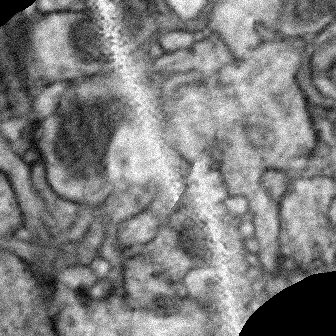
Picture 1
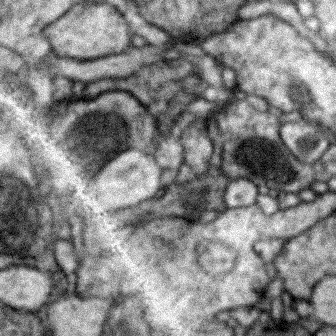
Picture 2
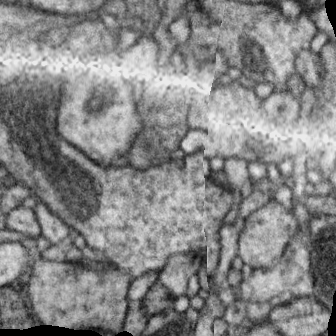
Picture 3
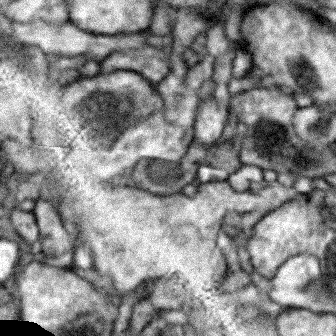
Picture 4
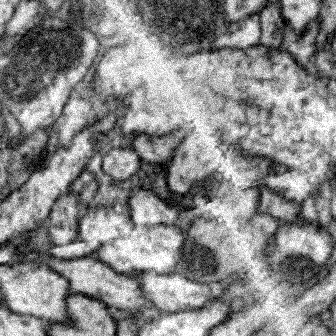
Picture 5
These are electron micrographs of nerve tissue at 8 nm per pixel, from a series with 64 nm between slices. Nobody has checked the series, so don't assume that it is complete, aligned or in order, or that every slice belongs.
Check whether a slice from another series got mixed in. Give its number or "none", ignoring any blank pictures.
5

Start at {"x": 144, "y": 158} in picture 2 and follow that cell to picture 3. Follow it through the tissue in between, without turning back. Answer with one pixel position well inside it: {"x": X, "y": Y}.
{"x": 95, "y": 113}

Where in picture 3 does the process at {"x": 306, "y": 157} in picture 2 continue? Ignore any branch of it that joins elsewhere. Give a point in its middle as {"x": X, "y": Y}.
{"x": 279, "y": 105}

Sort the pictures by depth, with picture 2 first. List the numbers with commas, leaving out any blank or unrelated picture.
2, 1, 4, 3

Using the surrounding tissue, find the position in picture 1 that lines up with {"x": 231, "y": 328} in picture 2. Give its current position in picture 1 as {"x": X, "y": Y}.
{"x": 325, "y": 108}

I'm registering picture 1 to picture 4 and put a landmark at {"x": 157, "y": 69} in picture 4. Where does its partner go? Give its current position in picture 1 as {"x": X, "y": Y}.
{"x": 64, "y": 213}

